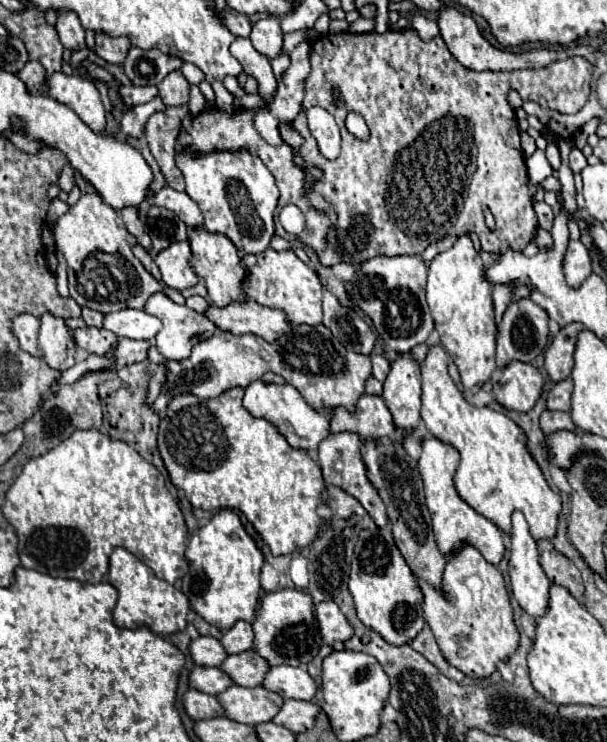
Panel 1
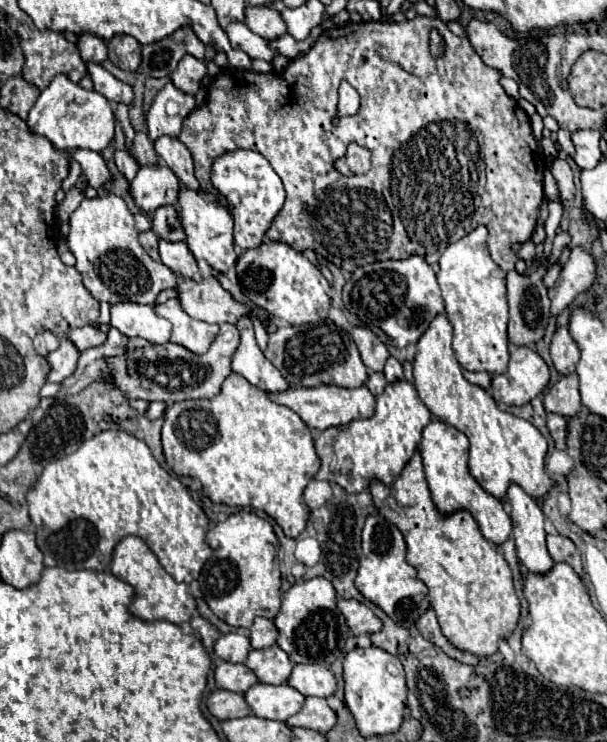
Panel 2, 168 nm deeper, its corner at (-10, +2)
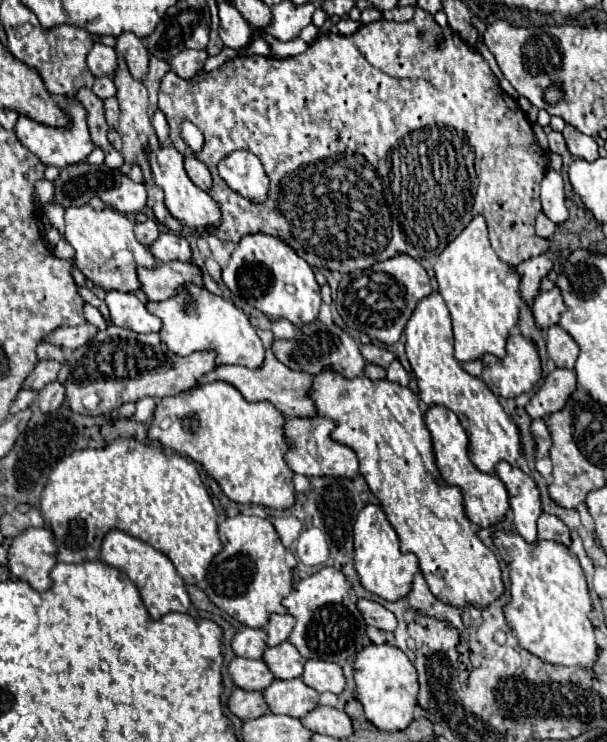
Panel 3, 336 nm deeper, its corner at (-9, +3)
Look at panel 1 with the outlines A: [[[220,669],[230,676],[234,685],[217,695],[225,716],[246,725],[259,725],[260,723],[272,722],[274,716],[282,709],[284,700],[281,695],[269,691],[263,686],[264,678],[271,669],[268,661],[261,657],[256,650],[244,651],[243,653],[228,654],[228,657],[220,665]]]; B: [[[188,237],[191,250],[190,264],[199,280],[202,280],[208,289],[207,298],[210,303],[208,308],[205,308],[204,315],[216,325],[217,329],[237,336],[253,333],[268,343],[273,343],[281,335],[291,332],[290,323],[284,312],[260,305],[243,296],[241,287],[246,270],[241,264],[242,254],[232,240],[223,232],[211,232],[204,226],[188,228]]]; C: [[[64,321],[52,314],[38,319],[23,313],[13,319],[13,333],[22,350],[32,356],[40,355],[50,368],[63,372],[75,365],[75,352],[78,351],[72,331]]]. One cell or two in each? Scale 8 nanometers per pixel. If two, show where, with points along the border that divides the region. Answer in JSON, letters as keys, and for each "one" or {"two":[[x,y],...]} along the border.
{"A":{"two":[[234,684],[249,687],[262,685]]},"B":{"two":[[243,297],[231,300],[222,306],[210,303]]},"C":{"two":[[39,319],[38,351],[40,354]]}}

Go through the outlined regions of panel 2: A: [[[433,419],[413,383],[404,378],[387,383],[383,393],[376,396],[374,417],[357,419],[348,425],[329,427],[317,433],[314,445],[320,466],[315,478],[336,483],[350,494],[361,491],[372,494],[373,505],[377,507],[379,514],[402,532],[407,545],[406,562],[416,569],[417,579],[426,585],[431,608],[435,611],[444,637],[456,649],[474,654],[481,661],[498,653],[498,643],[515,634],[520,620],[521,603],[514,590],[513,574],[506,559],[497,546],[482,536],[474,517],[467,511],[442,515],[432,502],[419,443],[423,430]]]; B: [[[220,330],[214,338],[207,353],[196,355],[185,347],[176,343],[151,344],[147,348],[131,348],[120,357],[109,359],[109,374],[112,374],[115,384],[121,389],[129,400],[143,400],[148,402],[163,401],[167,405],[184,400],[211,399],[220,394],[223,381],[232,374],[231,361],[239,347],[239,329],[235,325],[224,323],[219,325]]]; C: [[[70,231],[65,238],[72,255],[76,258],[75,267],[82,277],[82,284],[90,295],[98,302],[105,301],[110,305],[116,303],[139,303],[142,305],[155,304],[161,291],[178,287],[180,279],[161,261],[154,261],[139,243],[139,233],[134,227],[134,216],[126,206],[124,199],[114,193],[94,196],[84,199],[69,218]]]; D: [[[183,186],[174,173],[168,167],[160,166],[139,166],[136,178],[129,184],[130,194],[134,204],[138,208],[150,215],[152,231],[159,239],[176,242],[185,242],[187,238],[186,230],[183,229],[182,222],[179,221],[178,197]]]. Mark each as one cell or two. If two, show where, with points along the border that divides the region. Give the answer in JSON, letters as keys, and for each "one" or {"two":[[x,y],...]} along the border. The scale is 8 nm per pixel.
{"A":{"two":[[418,450],[388,486],[379,480],[374,480],[369,485],[369,490]]},"B":"one","C":"one","D":{"two":[[175,206],[173,204],[164,204],[159,206],[150,215]]}}

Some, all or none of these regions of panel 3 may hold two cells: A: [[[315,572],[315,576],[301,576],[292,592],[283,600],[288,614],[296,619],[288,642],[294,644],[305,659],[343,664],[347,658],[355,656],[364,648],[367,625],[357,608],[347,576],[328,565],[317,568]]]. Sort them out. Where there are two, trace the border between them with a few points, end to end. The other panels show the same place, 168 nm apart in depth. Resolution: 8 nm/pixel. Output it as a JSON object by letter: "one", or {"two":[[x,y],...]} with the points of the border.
{"A":"one"}

